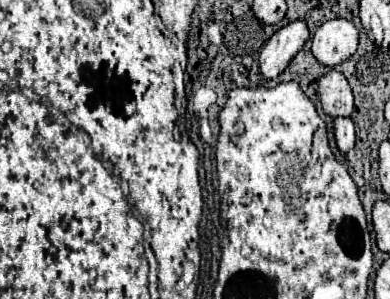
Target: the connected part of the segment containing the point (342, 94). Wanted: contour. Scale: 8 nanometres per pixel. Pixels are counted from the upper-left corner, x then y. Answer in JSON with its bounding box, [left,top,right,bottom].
[318,69,354,117]

